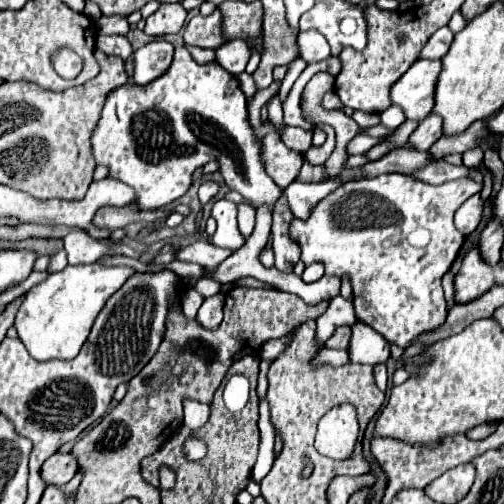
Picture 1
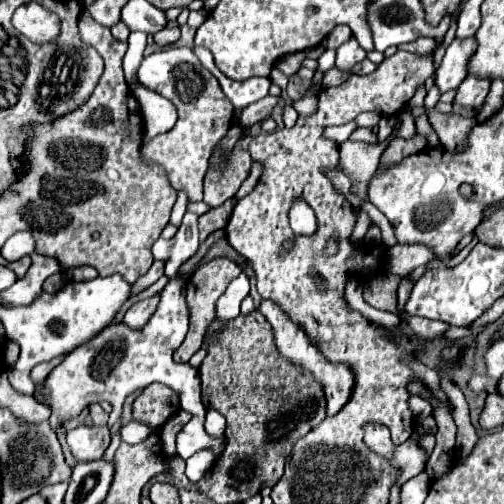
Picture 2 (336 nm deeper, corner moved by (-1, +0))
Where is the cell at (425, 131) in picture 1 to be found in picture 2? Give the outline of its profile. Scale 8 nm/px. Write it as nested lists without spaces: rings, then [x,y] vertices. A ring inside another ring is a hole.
[[[468,76],[458,86],[454,102],[464,106],[464,108],[468,108],[468,110],[476,110],[476,108],[482,106],[484,96],[488,94],[488,88],[490,88],[490,82],[486,82],[486,80],[472,80],[472,76]]]

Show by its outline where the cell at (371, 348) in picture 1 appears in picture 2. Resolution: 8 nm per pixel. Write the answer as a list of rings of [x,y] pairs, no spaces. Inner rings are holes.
[[[412,396],[409,400],[409,407],[415,419],[414,422],[421,424],[421,422],[429,415],[431,415],[432,407],[429,402],[419,396]]]

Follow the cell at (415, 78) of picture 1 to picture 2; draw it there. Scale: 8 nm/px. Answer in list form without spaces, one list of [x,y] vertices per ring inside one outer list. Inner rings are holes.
[[[472,38],[468,40],[452,40],[446,48],[446,54],[434,74],[434,84],[438,86],[440,94],[458,88],[458,84],[466,78],[464,68],[468,62],[468,56],[472,56]]]

